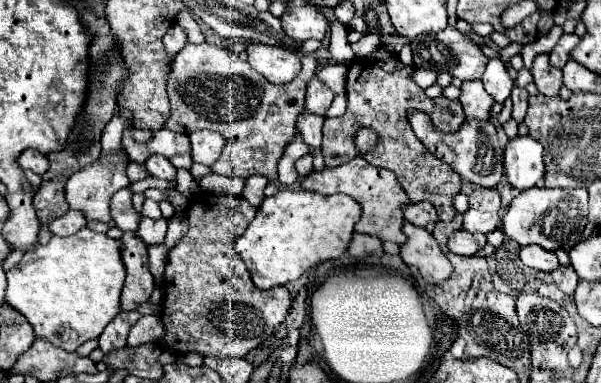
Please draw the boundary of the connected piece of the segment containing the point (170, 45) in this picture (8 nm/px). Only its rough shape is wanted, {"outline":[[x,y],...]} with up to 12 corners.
{"outline":[[172,25],[164,35],[168,67],[186,45],[182,27]]}

